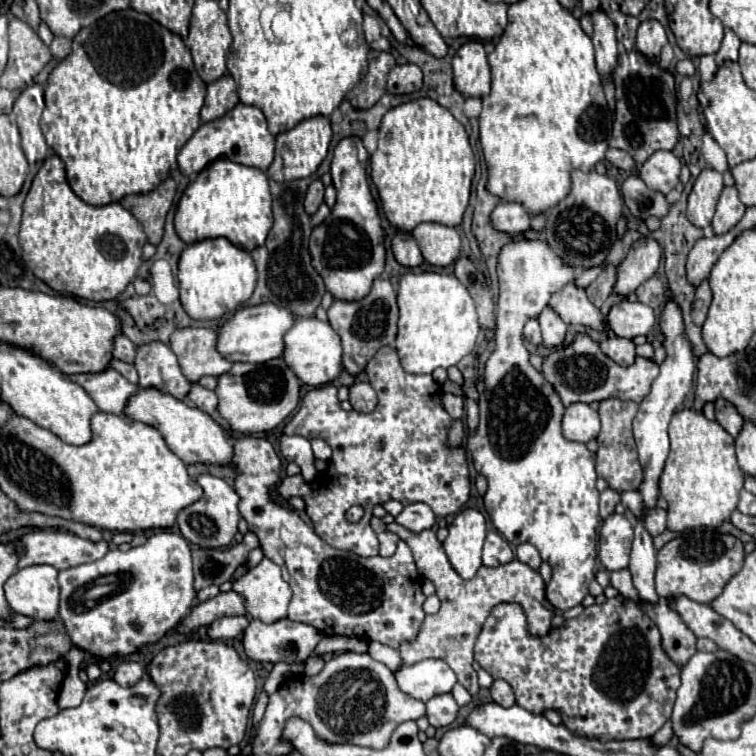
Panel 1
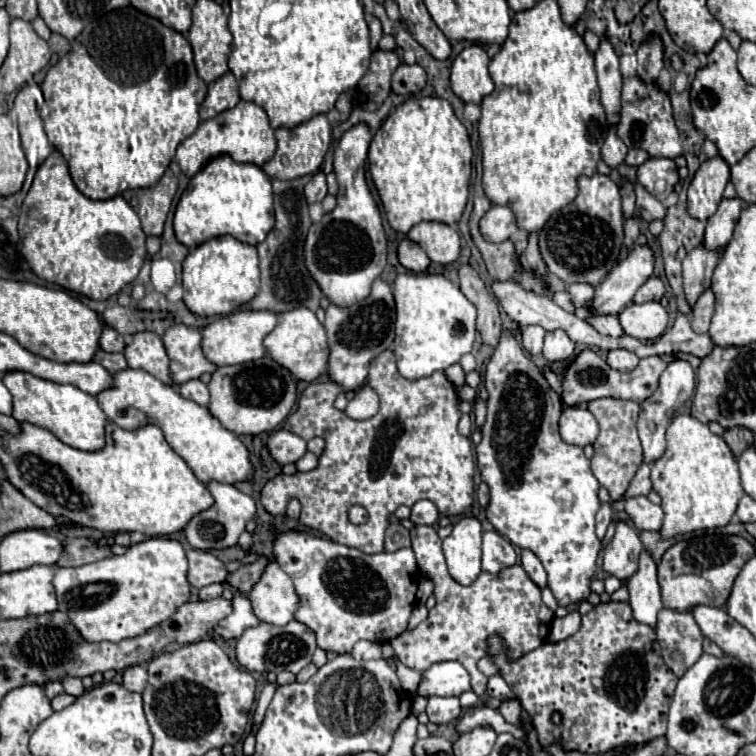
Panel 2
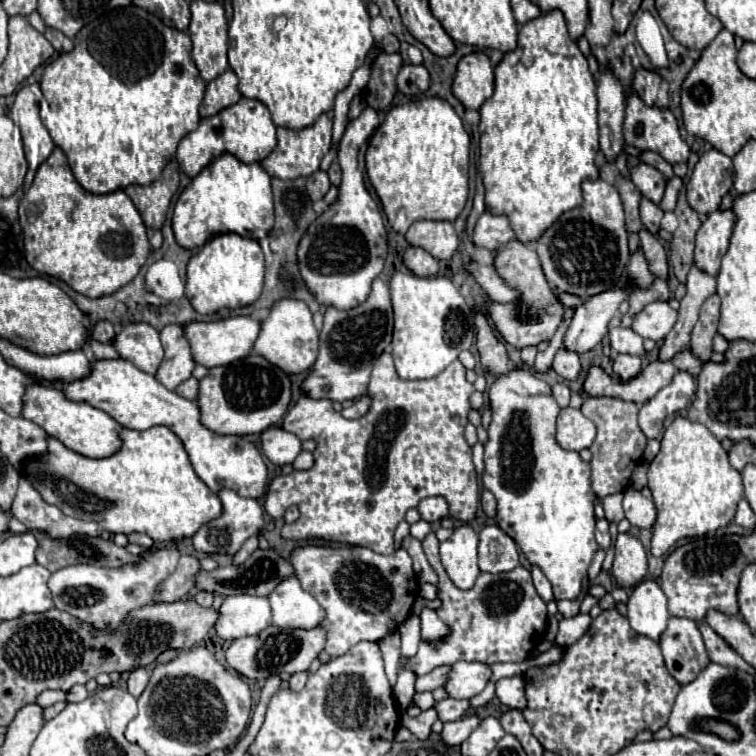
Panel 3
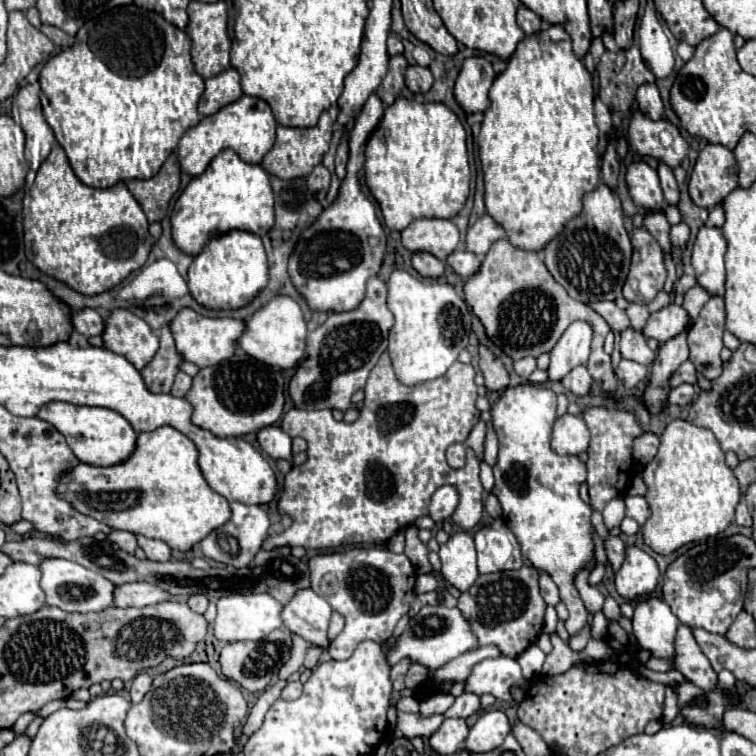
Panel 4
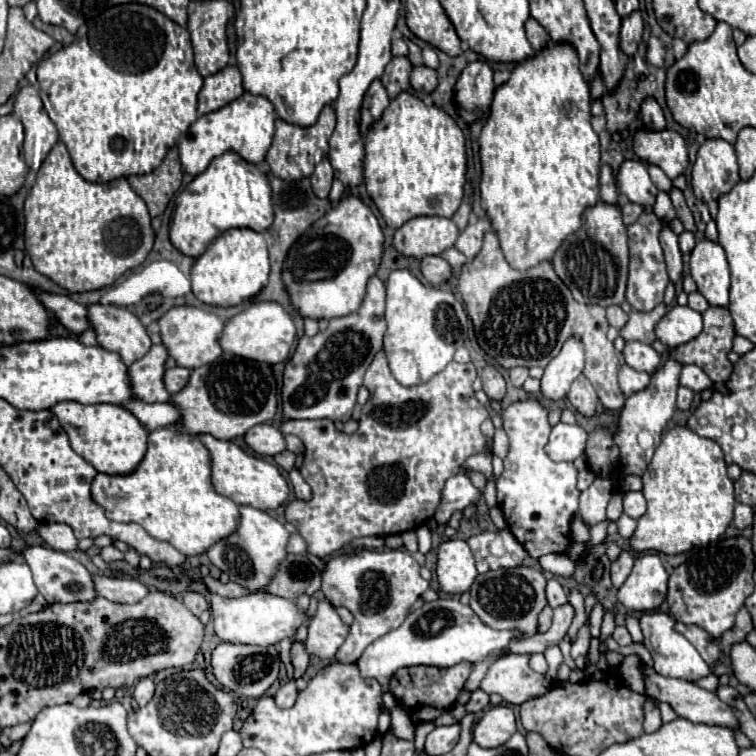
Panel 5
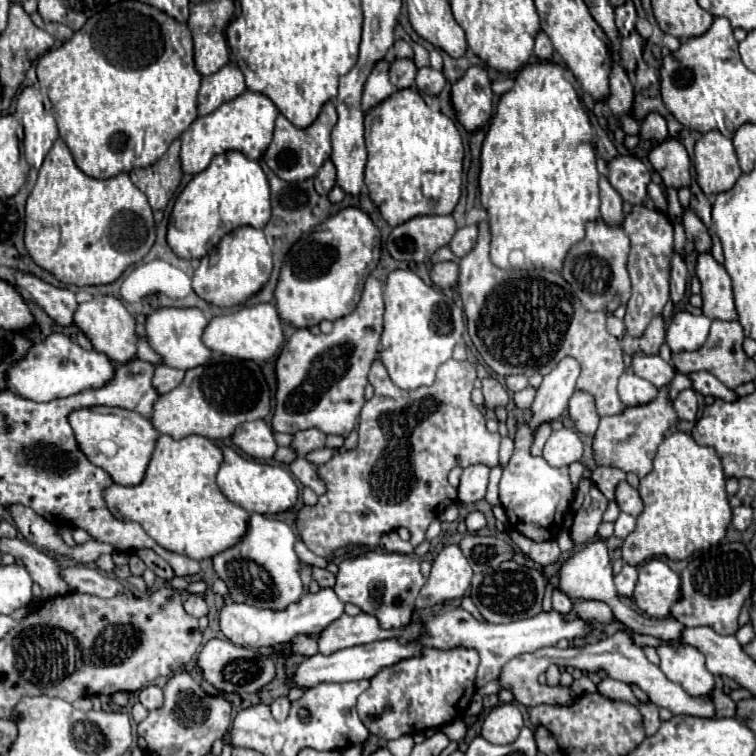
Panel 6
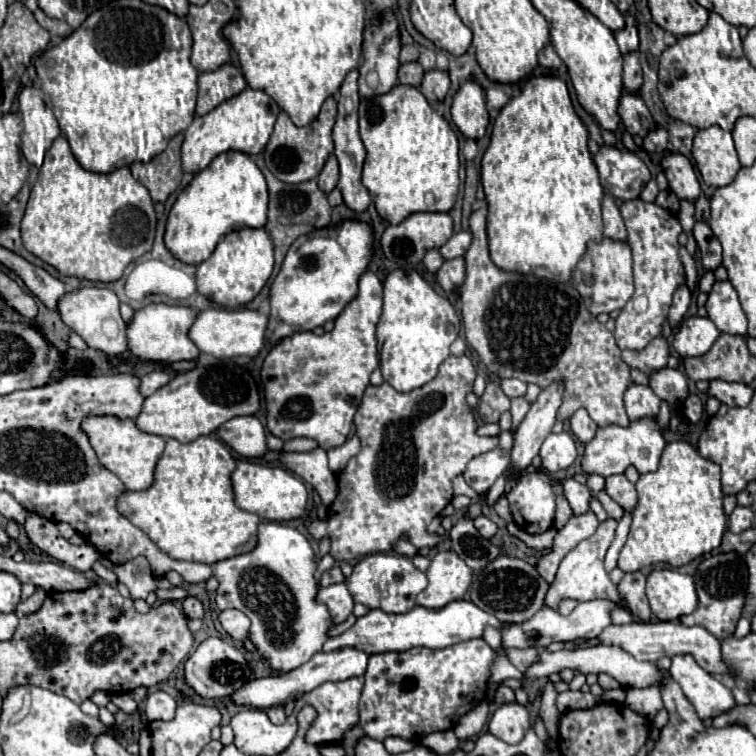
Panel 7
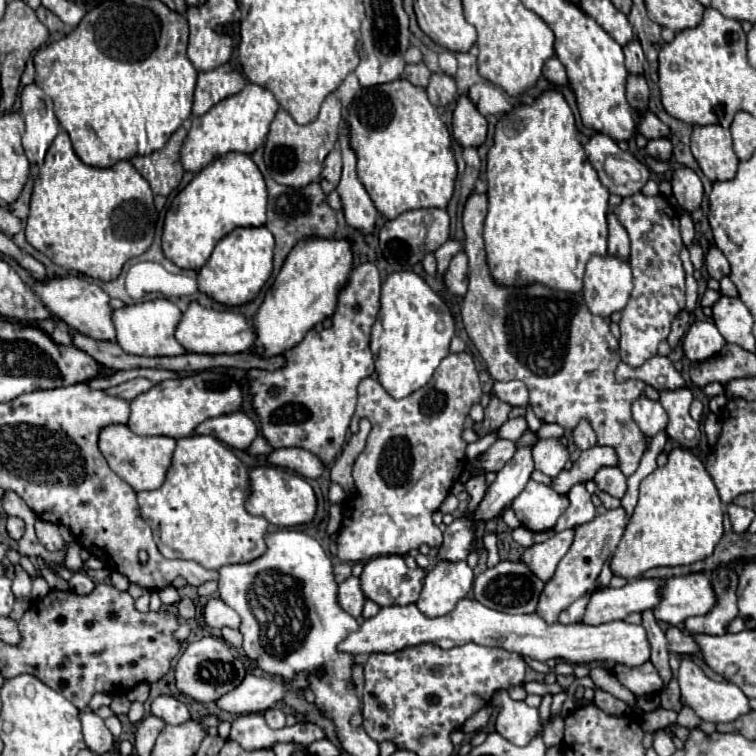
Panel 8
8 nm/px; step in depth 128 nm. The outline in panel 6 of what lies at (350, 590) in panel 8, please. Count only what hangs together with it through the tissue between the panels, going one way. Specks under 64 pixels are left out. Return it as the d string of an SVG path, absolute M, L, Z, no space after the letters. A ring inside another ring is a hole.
M320 588L316 594L304 594L300 602L288 606L286 610L258 610L246 604L224 604L220 612L220 628L228 640L244 648L260 648L274 646L280 642L288 642L296 634L318 634L330 622L338 620L344 614L344 604L338 600L332 588Z

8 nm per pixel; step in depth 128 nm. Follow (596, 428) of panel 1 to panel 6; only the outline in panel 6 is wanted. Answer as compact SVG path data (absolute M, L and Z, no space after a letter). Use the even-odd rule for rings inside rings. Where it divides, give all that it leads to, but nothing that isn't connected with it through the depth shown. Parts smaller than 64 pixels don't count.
M560 428L552 432L552 436L546 440L544 446L544 460L550 466L570 466L572 462L578 462L582 458L582 442L576 430L572 428Z

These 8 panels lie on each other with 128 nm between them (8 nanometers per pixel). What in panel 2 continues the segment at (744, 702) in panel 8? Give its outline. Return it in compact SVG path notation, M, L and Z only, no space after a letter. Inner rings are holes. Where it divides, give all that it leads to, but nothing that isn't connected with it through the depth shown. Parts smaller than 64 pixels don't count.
M642 552L638 572L628 580L628 592L634 618L654 628L656 616L664 606L656 580L656 564L648 552Z

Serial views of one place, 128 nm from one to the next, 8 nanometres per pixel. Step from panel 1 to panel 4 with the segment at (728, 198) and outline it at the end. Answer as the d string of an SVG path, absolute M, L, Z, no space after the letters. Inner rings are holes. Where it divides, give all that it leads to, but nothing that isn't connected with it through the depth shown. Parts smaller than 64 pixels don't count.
M702 226L692 250L692 268L698 284L710 296L724 296L724 252L726 240L722 236L722 230Z

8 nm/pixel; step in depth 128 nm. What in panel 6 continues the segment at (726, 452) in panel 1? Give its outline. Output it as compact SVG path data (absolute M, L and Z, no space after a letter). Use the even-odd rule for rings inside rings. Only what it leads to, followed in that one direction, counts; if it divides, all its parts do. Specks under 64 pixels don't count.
M674 432L660 444L654 470L640 480L644 510L636 518L636 528L622 544L622 560L630 566L666 556L674 562L686 560L696 550L720 546L732 520L732 508L724 490L726 476L714 448L698 446L692 436Z

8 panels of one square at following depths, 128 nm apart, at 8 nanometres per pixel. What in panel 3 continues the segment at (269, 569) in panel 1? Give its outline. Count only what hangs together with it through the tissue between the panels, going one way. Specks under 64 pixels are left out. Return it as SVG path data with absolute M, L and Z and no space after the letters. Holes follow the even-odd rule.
M298 578L282 580L268 600L272 606L272 622L280 628L310 630L320 626L326 616L316 598L302 590Z

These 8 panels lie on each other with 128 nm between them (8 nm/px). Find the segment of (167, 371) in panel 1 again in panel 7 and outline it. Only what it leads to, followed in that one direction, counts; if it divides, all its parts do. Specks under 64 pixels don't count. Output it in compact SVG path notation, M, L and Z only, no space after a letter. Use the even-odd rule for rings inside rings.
M82 286L76 292L64 294L58 300L58 312L60 312L62 322L70 326L70 330L80 334L90 348L96 348L108 356L118 356L128 350L126 322L122 320L118 306L120 306L118 296L112 290L92 288L92 286Z

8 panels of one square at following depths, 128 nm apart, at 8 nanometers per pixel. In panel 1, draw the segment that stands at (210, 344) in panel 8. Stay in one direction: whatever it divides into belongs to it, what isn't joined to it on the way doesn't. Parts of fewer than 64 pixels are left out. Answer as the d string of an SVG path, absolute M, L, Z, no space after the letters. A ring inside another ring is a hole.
M314 316L294 318L294 326L284 334L284 342L286 342L286 350L282 352L282 358L304 384L322 386L332 382L342 372L340 338L328 322L320 322Z

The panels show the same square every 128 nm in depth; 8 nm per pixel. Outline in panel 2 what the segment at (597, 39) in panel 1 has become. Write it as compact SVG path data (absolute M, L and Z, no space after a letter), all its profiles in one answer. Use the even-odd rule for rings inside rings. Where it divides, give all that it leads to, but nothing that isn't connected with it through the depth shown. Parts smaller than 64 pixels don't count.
M606 38L600 40L600 50L596 52L596 74L600 86L600 102L606 110L606 122L610 126L618 124L622 76L618 70L618 54Z

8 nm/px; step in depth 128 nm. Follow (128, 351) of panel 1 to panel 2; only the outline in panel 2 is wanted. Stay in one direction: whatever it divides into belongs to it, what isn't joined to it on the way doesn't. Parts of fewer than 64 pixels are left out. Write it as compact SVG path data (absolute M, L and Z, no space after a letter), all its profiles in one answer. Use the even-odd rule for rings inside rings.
M104 326L98 344L100 344L100 348L106 350L106 352L122 352L124 346L126 346L126 340L124 340L124 336L118 334L114 328Z

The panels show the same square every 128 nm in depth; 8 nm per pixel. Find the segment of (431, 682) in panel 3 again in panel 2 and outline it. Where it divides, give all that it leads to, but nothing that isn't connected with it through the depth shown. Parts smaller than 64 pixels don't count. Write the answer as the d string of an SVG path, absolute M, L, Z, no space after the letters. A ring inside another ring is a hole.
M398 662L398 668L396 668L396 674L400 678L402 690L406 690L406 694L410 694L410 696L416 696L418 694L418 684L422 682L422 674L412 670L412 668L406 668L400 662Z

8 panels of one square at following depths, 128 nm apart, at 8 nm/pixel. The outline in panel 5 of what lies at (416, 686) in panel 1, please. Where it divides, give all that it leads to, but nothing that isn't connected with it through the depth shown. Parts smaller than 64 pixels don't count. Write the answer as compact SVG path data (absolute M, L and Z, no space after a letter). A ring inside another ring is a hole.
M508 654L490 666L480 688L500 694L508 704L522 704L542 696L550 684L530 668L530 654Z

